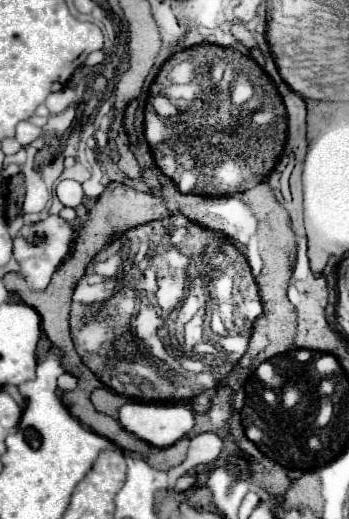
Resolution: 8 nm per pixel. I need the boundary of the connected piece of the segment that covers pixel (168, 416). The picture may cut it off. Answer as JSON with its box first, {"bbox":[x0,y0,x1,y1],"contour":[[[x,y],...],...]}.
{"bbox":[118,403,192,447],"contour":[[[126,403],[118,411],[126,431],[154,447],[170,447],[192,429],[192,411],[184,405]]]}

